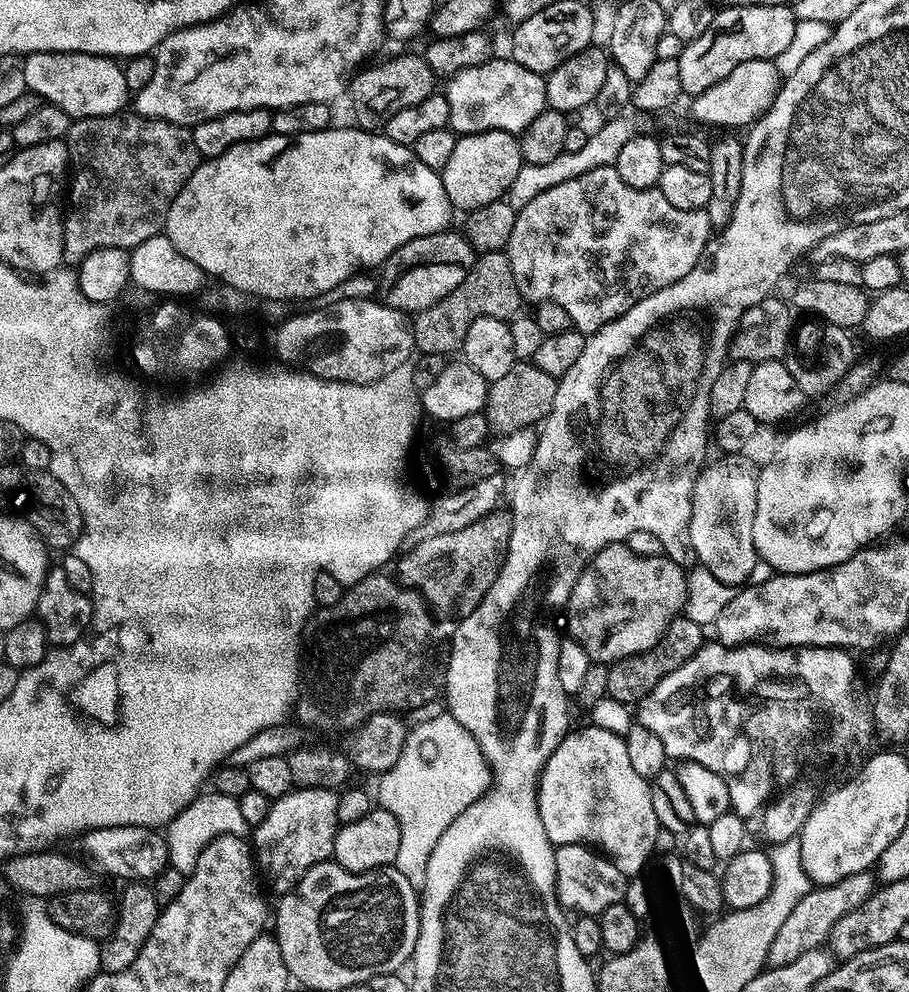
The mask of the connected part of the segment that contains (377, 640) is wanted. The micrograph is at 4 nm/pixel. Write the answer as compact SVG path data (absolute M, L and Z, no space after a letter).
M373 574L362 578L357 584L351 585L342 594L342 598L334 606L329 608L320 608L313 611L307 625L307 637L306 648L313 652L312 661L307 661L306 671L302 676L302 687L298 693L298 699L294 705L294 716L297 721L305 729L311 730L311 728L321 728L324 732L341 732L341 734L347 733L353 728L360 727L365 720L368 720L371 716L377 716L383 712L390 712L393 714L405 714L404 712L412 712L415 708L420 708L423 704L428 704L436 696L436 691L439 693L442 688L442 660L436 657L436 624L437 621L430 613L428 606L424 603L416 592L412 589L404 587L403 584L397 582L391 575L380 576L384 574Z

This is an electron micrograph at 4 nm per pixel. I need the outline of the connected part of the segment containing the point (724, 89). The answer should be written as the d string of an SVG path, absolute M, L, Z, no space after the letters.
M751 60L730 68L714 86L702 94L691 97L692 116L700 124L717 124L720 128L751 126L770 110L774 98L780 93L782 73L776 60Z

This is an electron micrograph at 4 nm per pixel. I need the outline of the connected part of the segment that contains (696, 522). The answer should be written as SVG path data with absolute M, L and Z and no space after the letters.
M724 454L713 462L705 463L704 467L699 469L697 473L694 490L692 491L692 508L691 508L691 522L688 527L688 533L691 534L691 544L694 546L695 554L699 565L703 568L710 570L714 578L717 578L724 585L730 585L733 588L745 585L752 577L754 566L760 562L759 556L756 552L753 540L753 526L754 526L754 512L757 509L757 478L759 476L757 465L752 465L747 460L747 455L744 454Z

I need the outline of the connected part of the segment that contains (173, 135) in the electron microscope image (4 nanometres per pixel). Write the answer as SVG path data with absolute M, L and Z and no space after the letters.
M118 111L113 116L81 116L73 119L70 130L68 131L66 143L72 171L70 176L72 205L69 208L67 205L66 211L64 212L63 263L65 265L79 265L80 261L85 260L94 250L102 250L103 248L126 248L131 250L138 246L138 242L146 242L146 238L154 238L155 236L161 235L164 231L166 214L170 210L174 198L180 193L182 186L186 186L190 174L194 174L194 170L202 162L198 146L194 146L194 138L192 137L191 131L185 125L171 124L168 120L151 120L149 116L141 116L139 114L131 114L132 116L124 115L125 113L123 111Z

